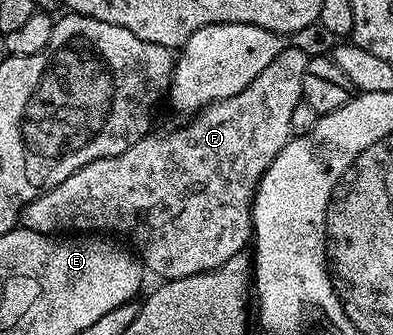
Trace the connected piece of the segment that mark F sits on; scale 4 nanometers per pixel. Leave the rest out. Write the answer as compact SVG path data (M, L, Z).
M287 47L271 63L267 63L267 67L263 67L263 71L259 71L259 75L255 75L255 79L247 83L247 87L243 87L239 95L231 95L227 99L206 105L200 113L186 120L189 121L186 125L181 125L178 129L171 130L170 133L161 133L158 137L156 135L144 137L139 139L139 143L129 145L127 151L119 155L95 159L87 163L87 167L75 171L75 175L63 179L59 187L51 187L51 191L31 199L31 203L27 203L27 207L23 207L21 212L20 228L51 234L56 234L58 231L100 231L105 235L120 235L141 258L142 266L152 276L154 273L157 279L166 281L183 279L185 276L199 275L219 268L227 259L242 252L250 244L253 232L253 196L257 194L257 184L263 179L267 167L271 167L275 155L279 155L279 151L283 151L283 147L291 140L291 115L302 100L303 71L307 71L309 58L303 51Z

